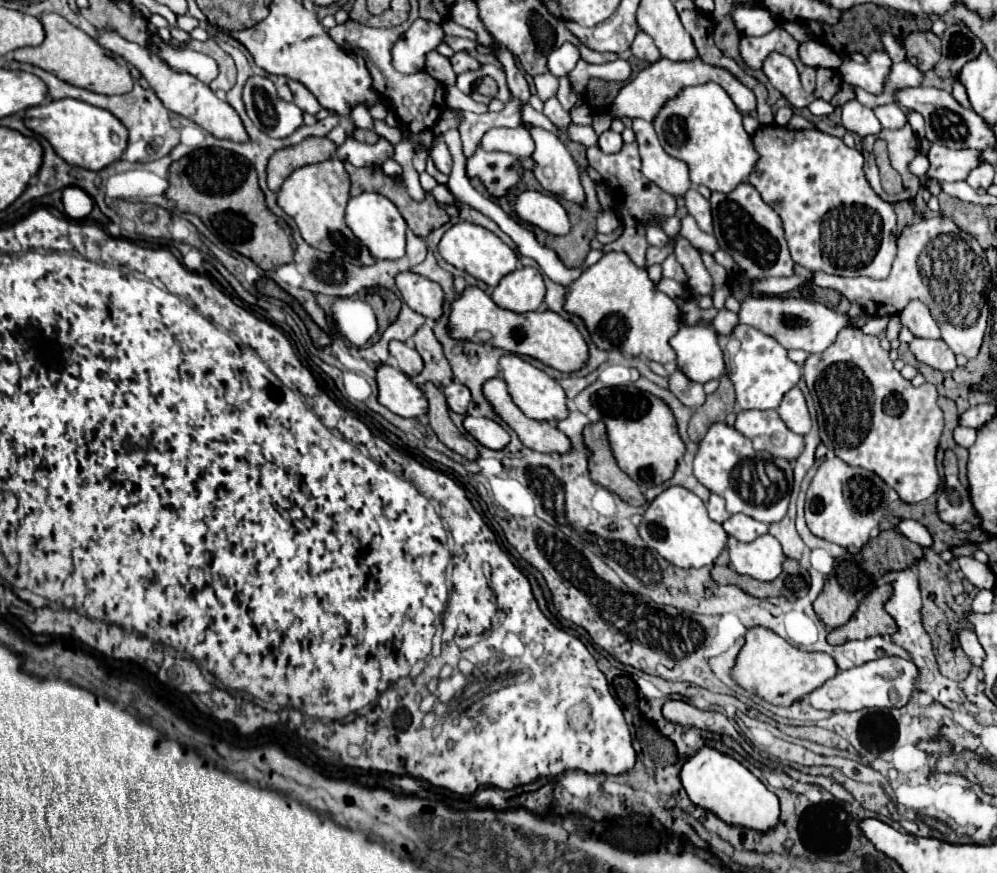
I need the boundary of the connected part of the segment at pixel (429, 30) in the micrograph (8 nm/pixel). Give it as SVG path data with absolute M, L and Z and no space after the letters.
M417 18L411 28L405 32L403 40L397 40L393 46L393 64L399 72L411 74L423 70L425 54L437 48L443 40L441 24L433 24L429 20Z

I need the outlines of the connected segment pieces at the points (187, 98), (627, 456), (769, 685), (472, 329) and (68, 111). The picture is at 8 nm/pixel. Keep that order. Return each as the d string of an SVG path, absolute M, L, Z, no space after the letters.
M103 30L103 32L99 32L97 42L99 42L103 48L107 48L107 50L123 56L127 62L131 62L131 64L141 72L141 76L149 82L149 86L155 90L155 94L157 94L157 98L163 102L163 106L169 108L171 112L189 118L191 122L199 124L201 128L205 128L205 130L207 130L209 134L213 134L215 138L225 138L225 140L233 140L233 142L245 142L245 140L249 140L249 134L245 132L245 126L241 124L241 118L237 116L235 108L233 108L231 104L227 104L225 100L219 100L219 98L215 96L215 92L213 92L207 84L203 84L201 80L197 80L195 76L173 72L173 70L171 70L163 60L159 60L149 48L143 48L143 46L139 46L139 44L127 42L127 40L123 40L117 32L113 32L113 30Z
M603 388L593 404L601 410L607 424L609 444L619 468L629 474L645 492L673 478L679 458L685 454L685 444L677 430L677 420L671 408L657 396L629 388Z
M749 628L745 640L747 642L741 648L737 664L733 668L733 678L739 686L771 704L791 706L793 702L809 696L809 692L821 688L821 684L825 684L839 672L835 660L829 654L799 650L769 628Z
M469 286L455 302L449 316L451 336L453 338L467 338L473 342L489 342L491 346L503 348L507 352L519 356L531 356L541 360L543 364L561 370L561 372L577 372L585 368L589 360L589 346L581 336L575 322L559 316L557 312L549 310L535 310L535 312L511 312L499 308L493 298L483 292L481 288Z
M65 98L65 100L49 100L39 106L33 106L27 110L23 118L25 126L31 128L35 134L45 136L55 152L73 166L81 166L87 170L103 170L109 164L117 162L125 148L129 132L127 128L109 112L97 106L91 106L81 100Z

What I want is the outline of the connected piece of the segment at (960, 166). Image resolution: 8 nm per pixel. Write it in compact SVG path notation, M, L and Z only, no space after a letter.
M939 144L931 146L927 158L929 170L919 180L933 196L941 192L943 182L965 180L969 170L973 170L981 162L977 150L951 150Z

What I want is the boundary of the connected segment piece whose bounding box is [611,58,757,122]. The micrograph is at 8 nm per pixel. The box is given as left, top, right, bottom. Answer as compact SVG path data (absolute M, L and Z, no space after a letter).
M661 58L661 60L653 62L651 66L643 68L633 80L629 80L619 90L619 94L617 94L617 98L615 98L613 106L611 106L611 116L615 116L615 118L623 118L623 116L627 116L627 118L643 118L643 120L653 122L657 118L657 112L665 106L665 102L677 98L683 88L699 86L699 84L705 84L705 82L715 82L715 84L723 86L727 90L727 94L733 98L735 106L743 114L755 112L755 108L757 108L755 94L745 84L741 84L729 70L717 68L713 64L705 64L701 58L695 58L695 60L689 60L689 62L673 62L669 58Z

